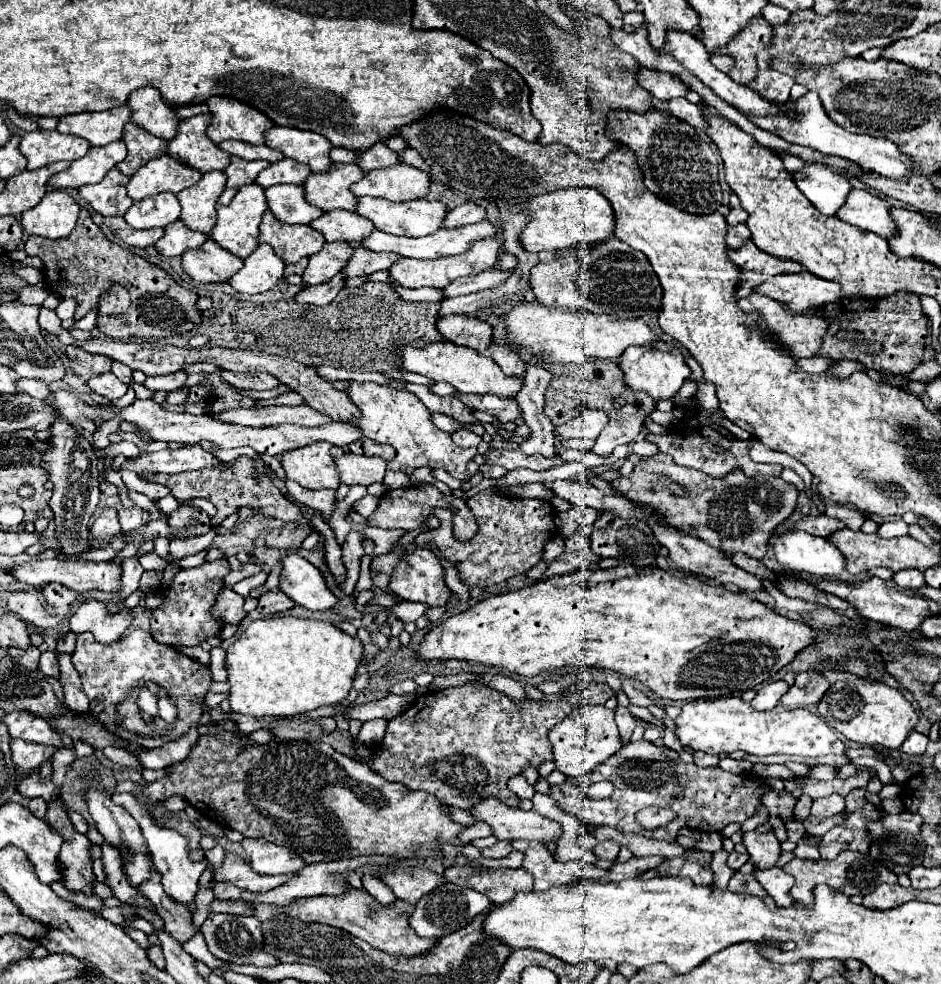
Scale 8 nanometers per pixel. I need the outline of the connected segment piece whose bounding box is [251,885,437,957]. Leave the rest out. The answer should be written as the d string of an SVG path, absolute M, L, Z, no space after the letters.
M351 885L339 897L317 895L317 897L295 899L287 907L263 905L263 903L251 903L251 907L253 907L253 917L257 917L259 921L269 921L269 919L277 917L279 913L283 913L283 915L295 917L303 923L323 923L323 925L329 925L329 927L343 929L343 931L367 941L373 949L385 951L389 955L417 957L417 955L429 953L437 945L437 939L423 939L409 925L409 917L415 911L415 905L409 905L409 903L399 901L399 899L393 905L379 905L365 889L355 889Z

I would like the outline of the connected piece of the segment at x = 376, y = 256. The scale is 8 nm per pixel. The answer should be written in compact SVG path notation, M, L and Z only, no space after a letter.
M359 249L359 253L353 253L345 269L341 271L345 277L357 277L357 275L371 275L375 271L387 271L399 255L395 253L367 253L365 249Z

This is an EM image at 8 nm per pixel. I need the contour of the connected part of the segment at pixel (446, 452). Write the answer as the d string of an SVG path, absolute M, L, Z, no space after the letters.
M351 381L349 397L361 409L361 419L357 421L357 425L359 429L363 429L363 435L377 443L391 445L399 453L399 463L389 463L387 469L411 475L419 467L431 467L431 469L445 469L449 475L453 475L463 483L471 479L467 463L477 455L477 447L467 447L467 449L457 447L451 441L449 433L433 425L429 409L413 393L391 389L387 385L377 385L377 383Z

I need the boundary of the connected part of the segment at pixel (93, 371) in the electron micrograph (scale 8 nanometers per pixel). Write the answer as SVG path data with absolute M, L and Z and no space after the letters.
M68 346L65 355L67 355L67 359L71 361L71 371L73 371L79 379L83 379L83 381L87 381L87 379L91 379L93 375L99 375L99 373L111 369L111 359L109 359L109 357L93 355L78 347Z

